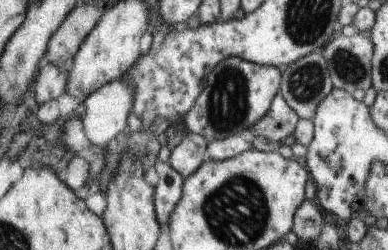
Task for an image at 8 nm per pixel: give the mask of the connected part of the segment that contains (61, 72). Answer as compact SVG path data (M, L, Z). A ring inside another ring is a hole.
M47 64L40 70L35 82L34 93L36 101L41 105L63 96L68 85L68 70L63 67Z

